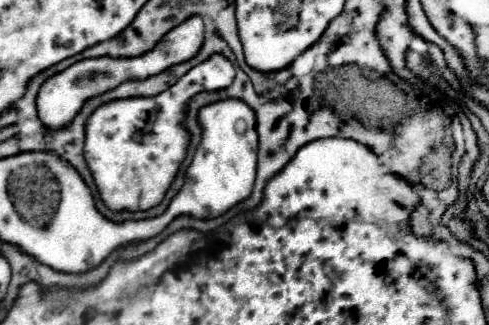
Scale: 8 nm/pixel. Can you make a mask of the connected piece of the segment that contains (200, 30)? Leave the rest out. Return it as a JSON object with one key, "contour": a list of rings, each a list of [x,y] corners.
{"contour":[[[191,16],[189,20],[185,20],[185,24],[179,24],[177,28],[167,32],[163,36],[163,40],[157,44],[157,48],[153,48],[153,52],[147,52],[147,54],[137,56],[137,58],[101,56],[101,58],[81,60],[81,62],[69,66],[67,70],[63,70],[63,72],[51,76],[49,80],[45,80],[45,84],[41,86],[41,90],[37,94],[39,120],[49,130],[61,130],[61,128],[71,124],[71,120],[79,114],[79,110],[83,108],[83,104],[89,98],[95,98],[95,96],[111,90],[111,88],[117,88],[119,84],[123,84],[127,80],[145,80],[149,76],[165,72],[167,68],[171,68],[175,64],[191,60],[201,50],[203,38],[205,38],[203,18],[201,16]]]}

